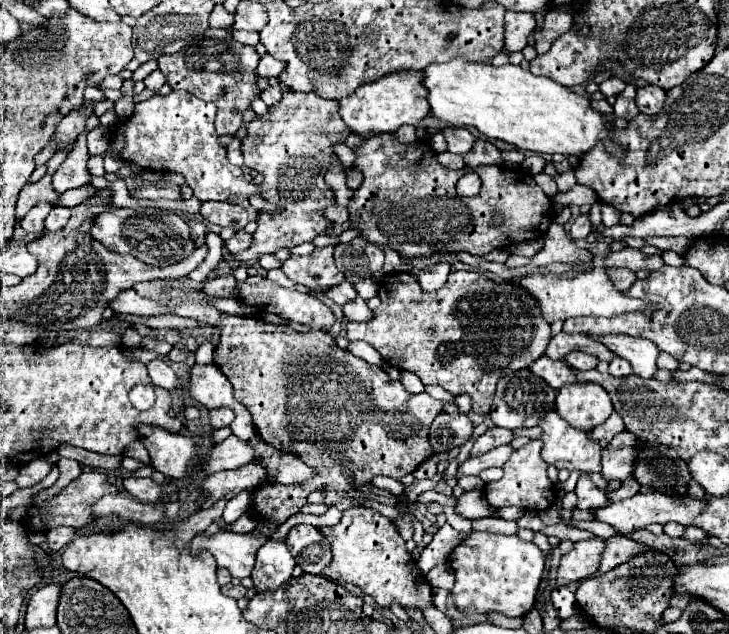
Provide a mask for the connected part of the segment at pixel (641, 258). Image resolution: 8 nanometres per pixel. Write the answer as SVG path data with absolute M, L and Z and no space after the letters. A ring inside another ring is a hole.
M624 248L620 252L608 252L604 256L604 268L630 268L632 272L638 272L642 268L646 270L658 270L662 266L660 256L648 256L638 248Z

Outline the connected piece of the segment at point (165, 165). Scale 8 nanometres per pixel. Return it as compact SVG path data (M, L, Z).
M172 90L168 96L152 96L150 100L138 102L136 112L130 118L110 128L110 136L114 136L120 130L124 132L124 160L132 160L134 164L146 170L184 174L186 184L202 202L228 202L234 196L260 196L260 188L254 182L246 182L242 170L228 162L226 148L220 144L220 138L214 130L214 118L216 104L204 102L184 90Z

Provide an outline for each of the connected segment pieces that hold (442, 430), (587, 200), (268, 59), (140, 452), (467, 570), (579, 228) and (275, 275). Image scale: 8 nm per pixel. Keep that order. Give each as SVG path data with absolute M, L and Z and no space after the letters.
M440 412L430 424L430 446L434 452L448 452L454 446L464 444L472 436L472 422L466 414Z
M576 184L566 192L558 192L553 198L555 204L565 206L593 205L597 201L597 194L587 186Z
M268 54L268 56L264 56L264 58L260 60L256 74L258 74L258 76L264 76L264 78L278 78L278 76L282 74L282 68L284 68L284 64Z
M134 440L134 444L130 444L130 448L126 448L124 454L126 454L126 456L132 456L134 460L144 462L144 464L150 462L150 454L146 452L146 448L144 448L144 444L142 444L140 440Z
M472 532L448 558L456 584L452 588L454 604L472 610L478 614L488 612L502 612L506 616L524 616L534 608L542 570L544 570L544 552L534 542L524 542L518 536L504 536L504 534L492 534L492 532Z
M578 216L578 218L574 220L572 228L570 228L570 236L572 236L574 240L586 238L590 232L592 232L592 224L590 224L588 216Z
M272 268L272 270L268 270L268 278L270 278L270 280L274 280L274 282L278 282L278 284L282 284L284 288L300 290L300 292L310 292L310 290L308 290L308 288L304 288L302 284L296 284L296 282L288 280L288 278L286 278L286 274L284 274L280 268Z

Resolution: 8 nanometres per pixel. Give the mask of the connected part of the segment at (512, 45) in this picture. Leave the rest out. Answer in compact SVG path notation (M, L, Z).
M506 12L506 44L504 48L508 52L524 50L526 48L526 38L528 34L536 28L536 18L530 16L528 12Z

